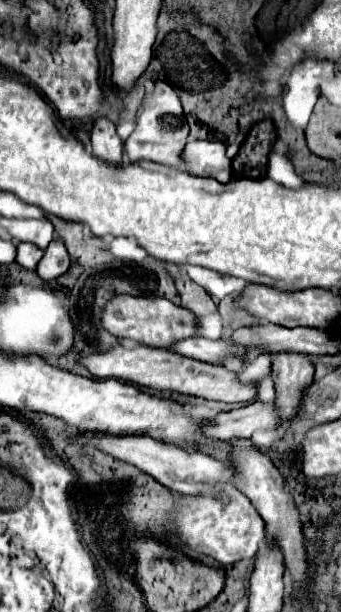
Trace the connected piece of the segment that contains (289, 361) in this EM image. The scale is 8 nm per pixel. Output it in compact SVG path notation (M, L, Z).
M269 352L273 358L273 380L277 390L277 414L289 418L295 414L305 386L313 382L315 366L307 354L299 352Z

